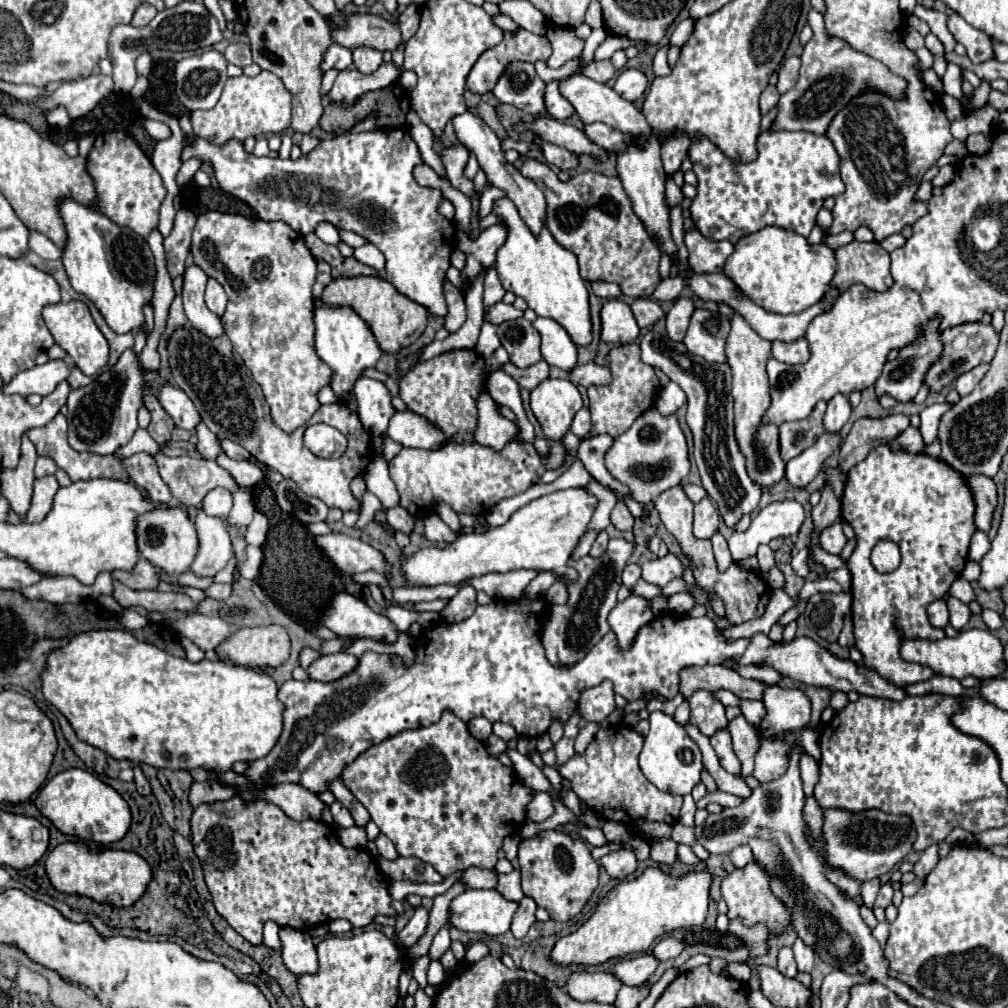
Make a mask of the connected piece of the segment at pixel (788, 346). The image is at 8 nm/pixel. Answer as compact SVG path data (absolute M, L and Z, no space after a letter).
M800 337L792 343L780 343L780 341L772 343L772 357L782 363L788 363L788 365L806 363L808 355L810 355L810 347L806 337Z

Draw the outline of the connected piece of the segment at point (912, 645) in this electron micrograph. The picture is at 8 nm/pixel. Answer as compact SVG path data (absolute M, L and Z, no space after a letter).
M984 629L960 631L956 637L944 637L940 641L932 641L932 639L906 639L906 637L902 637L900 657L904 661L908 661L908 663L926 665L936 675L954 677L958 681L968 677L968 675L972 675L976 679L998 677L1006 669L1002 643L998 641L998 637L994 637L990 631L984 631Z

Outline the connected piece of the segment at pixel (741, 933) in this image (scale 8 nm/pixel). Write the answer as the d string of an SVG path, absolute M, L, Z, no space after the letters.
M730 921L730 933L738 935L746 947L750 949L750 959L764 955L768 951L766 941L770 939L770 933L764 925L756 925L756 927L744 927L740 921Z

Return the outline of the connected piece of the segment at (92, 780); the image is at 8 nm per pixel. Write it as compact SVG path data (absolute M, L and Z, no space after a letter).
M68 769L52 777L40 789L36 807L64 835L72 835L84 841L96 841L102 845L120 841L130 827L128 803L110 785L102 783L84 769Z

